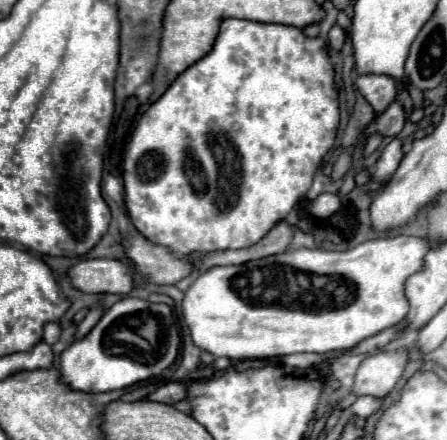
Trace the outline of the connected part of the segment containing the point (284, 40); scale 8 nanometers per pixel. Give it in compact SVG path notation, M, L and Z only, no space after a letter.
M224 19L220 25L218 39L212 51L188 67L178 79L166 89L166 93L148 107L148 111L140 117L128 151L124 159L124 203L134 227L152 243L170 247L174 253L188 255L188 253L208 253L220 249L242 249L254 245L276 225L282 221L292 207L306 195L308 187L312 185L312 177L322 161L322 157L334 145L336 129L340 121L338 109L338 91L334 87L334 69L330 57L326 53L326 43L322 39L308 39L296 27L274 25L274 23L254 23L242 19Z

